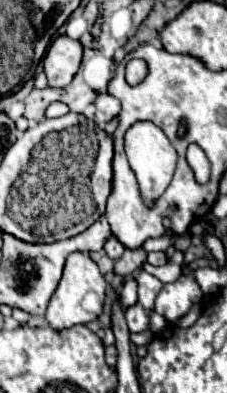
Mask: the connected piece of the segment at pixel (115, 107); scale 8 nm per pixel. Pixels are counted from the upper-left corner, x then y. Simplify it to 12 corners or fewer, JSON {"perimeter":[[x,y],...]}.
{"perimeter":[[96,97],[96,123],[108,123],[120,115],[118,99]]}

